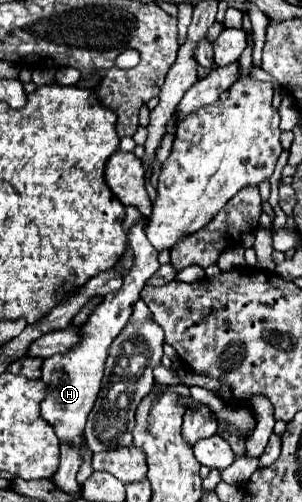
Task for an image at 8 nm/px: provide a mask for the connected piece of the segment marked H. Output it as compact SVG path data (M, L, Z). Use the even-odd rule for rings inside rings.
M139 219L129 229L129 247L135 253L135 265L129 271L129 275L123 277L121 289L105 295L103 303L91 313L89 321L79 327L83 331L81 343L77 347L73 347L65 355L53 355L53 357L45 359L43 369L41 369L43 371L41 379L49 385L47 397L41 403L41 417L49 425L53 425L53 429L55 429L55 433L57 433L57 437L61 443L69 443L80 449L82 455L85 455L83 465L81 465L81 469L77 473L77 481L79 481L80 485L93 473L93 469L89 465L91 451L85 445L84 428L87 415L93 409L93 403L95 403L97 393L99 393L99 385L101 385L101 379L103 379L103 369L105 369L105 359L107 359L109 345L111 345L113 337L117 337L119 331L129 321L133 305L139 301L139 293L141 293L145 281L159 269L157 251L147 241L143 227L145 227L145 219Z

